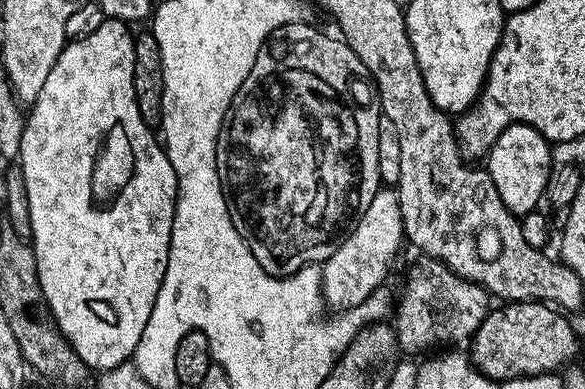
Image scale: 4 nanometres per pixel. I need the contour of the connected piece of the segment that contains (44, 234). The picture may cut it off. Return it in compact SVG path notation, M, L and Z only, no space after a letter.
M106 18L91 36L72 39L55 60L55 68L43 84L36 87L37 99L33 102L33 111L24 119L24 130L21 138L19 167L26 178L27 192L30 198L30 228L32 230L31 245L37 261L39 284L43 288L45 302L49 305L49 313L61 329L62 336L69 341L71 348L83 360L83 364L93 372L114 370L119 364L130 361L137 351L139 340L143 336L143 328L147 328L147 320L151 320L151 308L155 308L155 300L159 296L159 288L167 272L167 260L171 248L171 228L175 220L177 207L177 177L175 168L171 168L171 160L165 154L165 147L158 135L152 134L150 123L143 120L139 112L139 104L135 96L135 37L134 31L118 18Z

